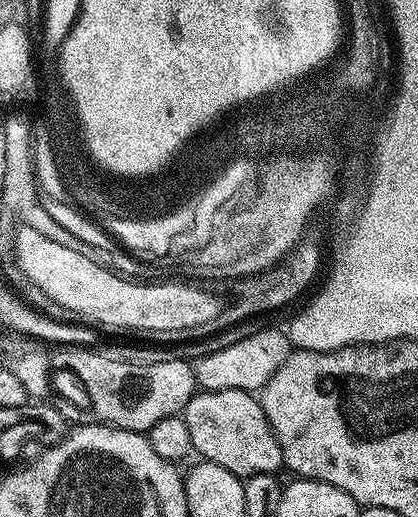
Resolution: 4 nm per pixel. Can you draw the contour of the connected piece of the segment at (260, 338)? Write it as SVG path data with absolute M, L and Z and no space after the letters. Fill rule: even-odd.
M257 329L206 357L201 357L193 365L193 375L202 390L223 391L224 389L247 389L259 391L283 367L291 352L289 334L281 329Z

